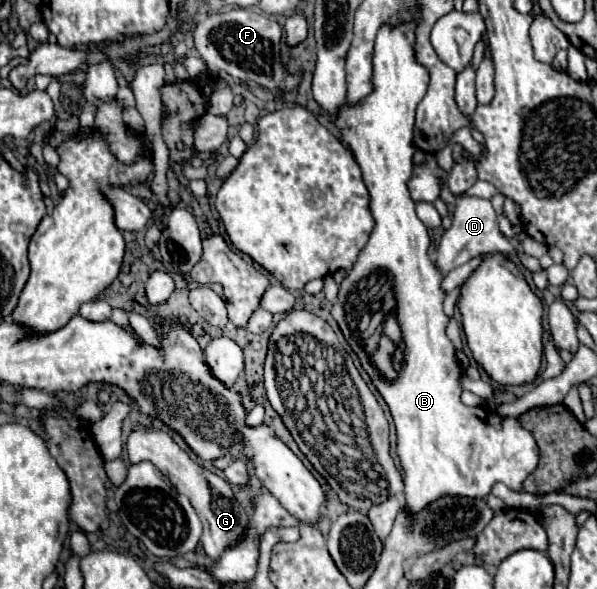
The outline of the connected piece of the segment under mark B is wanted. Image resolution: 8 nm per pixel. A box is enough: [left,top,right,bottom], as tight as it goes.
[332,21,540,513]

